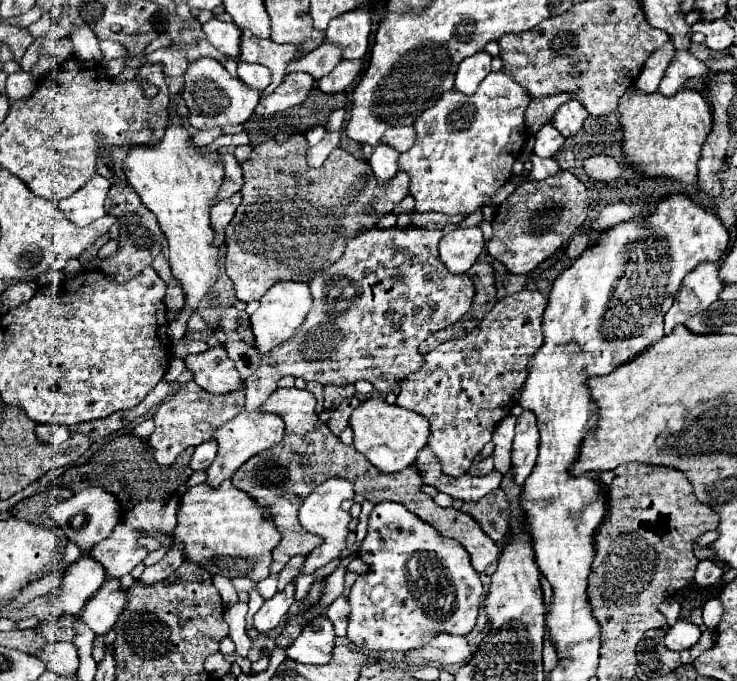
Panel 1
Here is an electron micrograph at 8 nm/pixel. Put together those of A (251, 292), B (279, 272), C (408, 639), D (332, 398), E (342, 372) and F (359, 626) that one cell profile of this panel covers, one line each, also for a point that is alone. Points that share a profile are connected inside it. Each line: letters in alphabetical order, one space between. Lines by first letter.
A B
C F
D
E

